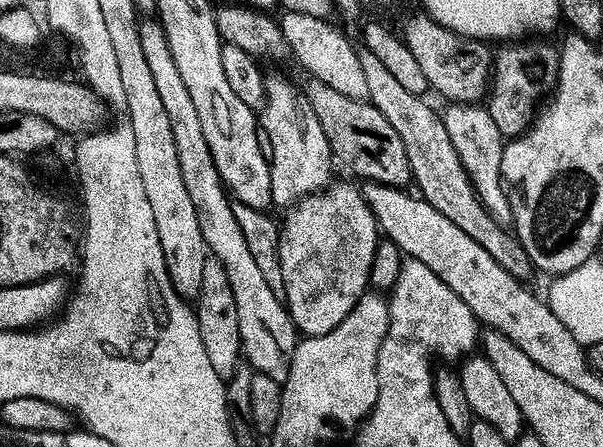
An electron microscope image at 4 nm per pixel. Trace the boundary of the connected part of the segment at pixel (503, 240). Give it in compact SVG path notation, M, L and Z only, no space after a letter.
M365 46L358 48L360 70L364 70L364 79L368 85L368 102L376 106L380 114L388 119L392 128L399 134L407 151L411 179L417 184L421 199L440 210L446 218L455 222L464 234L471 235L480 246L487 250L492 258L504 266L517 280L529 281L534 267L527 252L517 240L482 204L475 192L474 184L468 178L463 163L460 162L456 148L448 135L441 115L425 101L426 98L412 94L381 64L380 58L372 54Z

